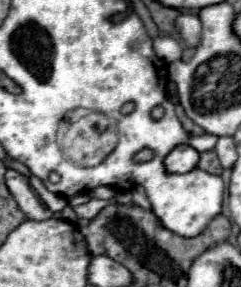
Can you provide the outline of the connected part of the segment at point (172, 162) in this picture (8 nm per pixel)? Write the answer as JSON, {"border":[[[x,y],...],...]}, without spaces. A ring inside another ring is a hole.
{"border":[[[178,145],[168,153],[164,165],[170,173],[188,173],[198,165],[198,161],[200,161],[200,153],[194,147]]]}

